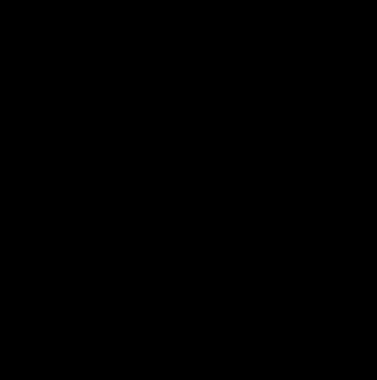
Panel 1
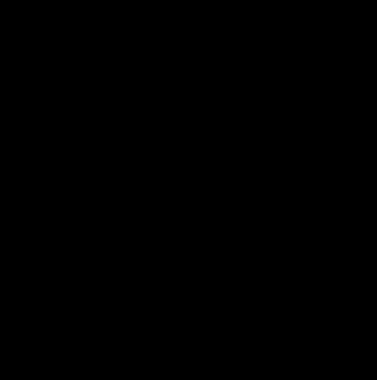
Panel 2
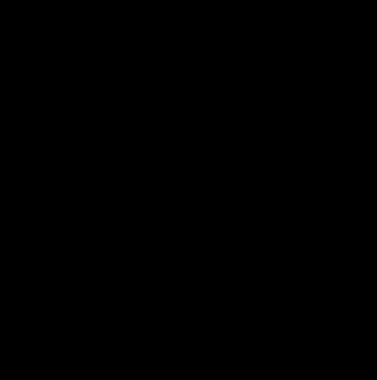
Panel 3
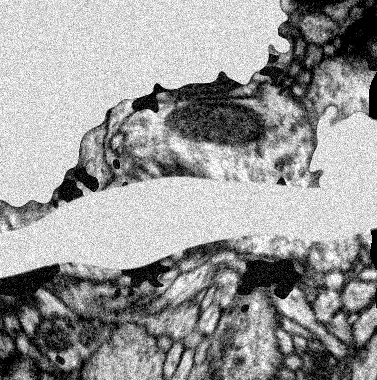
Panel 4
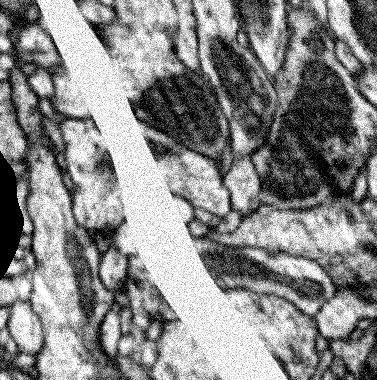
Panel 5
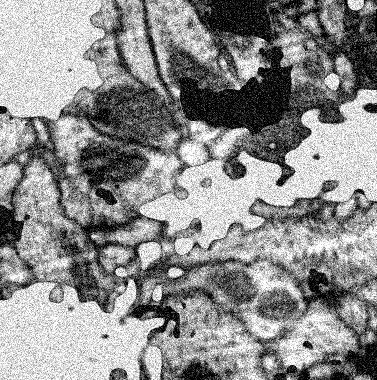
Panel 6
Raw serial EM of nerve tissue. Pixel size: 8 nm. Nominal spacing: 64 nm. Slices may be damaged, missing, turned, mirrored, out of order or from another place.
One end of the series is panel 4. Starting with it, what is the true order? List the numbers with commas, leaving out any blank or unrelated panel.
4, 6, 5

